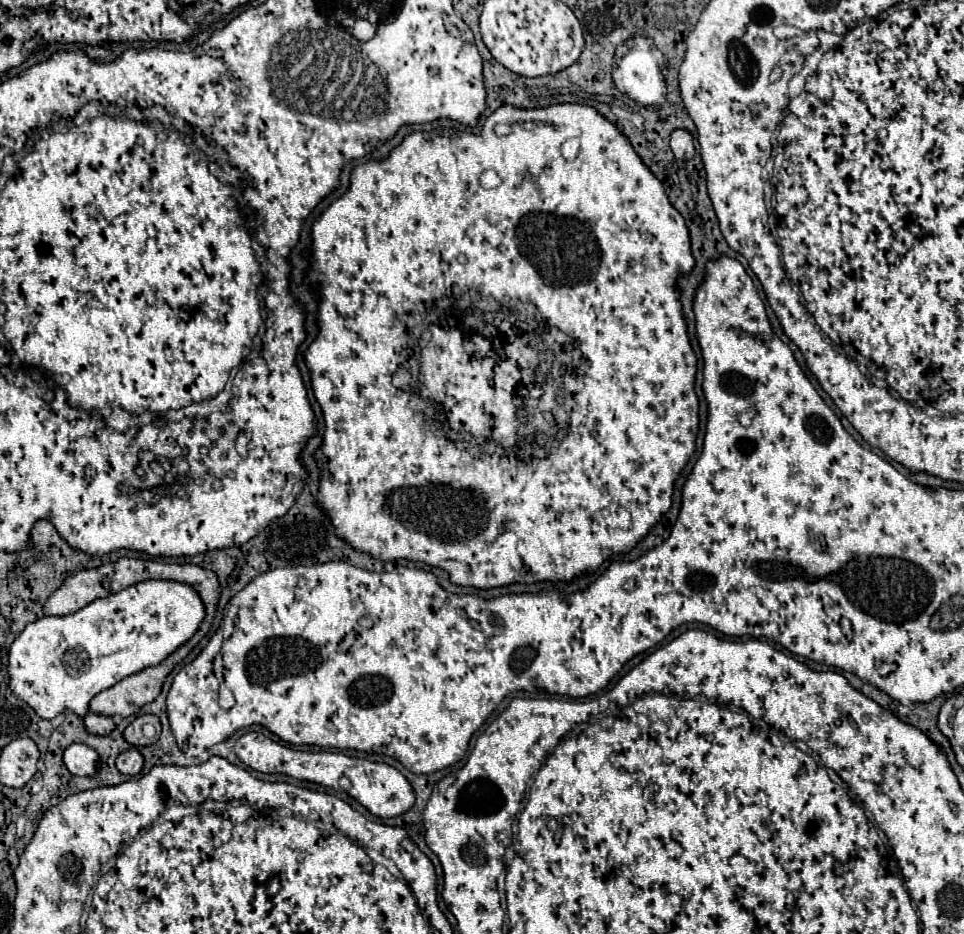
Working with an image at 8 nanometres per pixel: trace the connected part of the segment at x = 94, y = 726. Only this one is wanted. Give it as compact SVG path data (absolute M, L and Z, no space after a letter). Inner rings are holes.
M87 713L87 717L83 719L85 721L85 727L89 733L95 733L95 735L107 735L115 729L115 723L111 717L107 715L97 715L97 713Z

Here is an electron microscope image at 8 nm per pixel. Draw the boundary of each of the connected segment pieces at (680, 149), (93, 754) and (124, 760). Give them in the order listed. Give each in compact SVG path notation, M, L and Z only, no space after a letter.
M675 129L671 133L671 149L673 149L673 155L681 161L687 161L687 159L693 159L695 155L695 145L693 145L693 137L689 131L685 129Z
M73 743L65 749L63 763L73 775L93 775L97 771L99 753L83 743Z
M135 747L127 749L125 753L121 753L117 757L117 769L121 773L125 773L125 775L137 775L137 773L141 773L141 769L143 769L143 755Z

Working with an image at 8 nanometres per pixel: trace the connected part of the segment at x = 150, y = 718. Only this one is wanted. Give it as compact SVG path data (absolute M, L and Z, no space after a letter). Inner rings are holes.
M139 715L133 723L127 725L127 729L125 729L123 735L125 735L125 739L127 739L131 745L141 747L141 745L151 745L151 743L155 743L155 739L159 737L159 733L161 733L161 721L159 721L157 715ZM147 723L151 723L151 725L155 727L155 737L153 737L153 739L147 739L147 737L143 735L143 725L147 725Z

